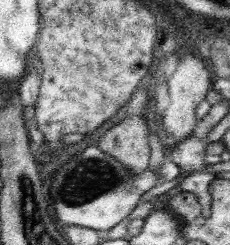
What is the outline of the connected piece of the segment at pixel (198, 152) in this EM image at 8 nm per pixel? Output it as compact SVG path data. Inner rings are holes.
M191 133L181 142L177 142L171 146L171 156L173 162L179 166L181 171L185 172L201 172L205 168L205 149L208 140L197 138Z

